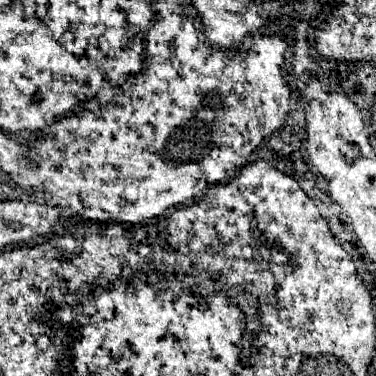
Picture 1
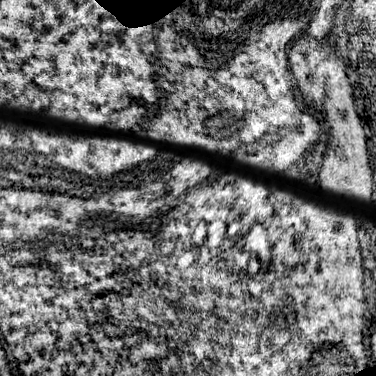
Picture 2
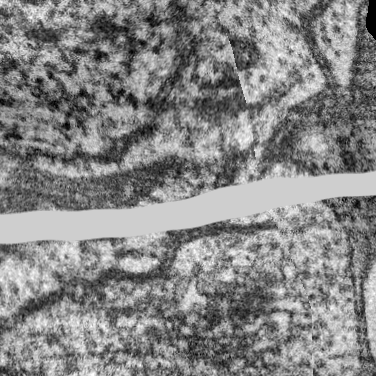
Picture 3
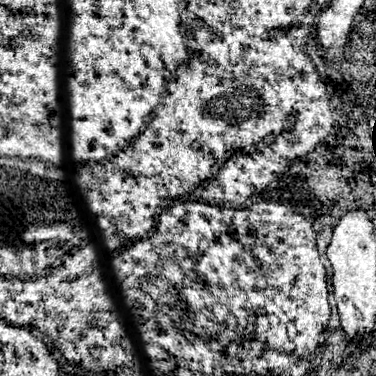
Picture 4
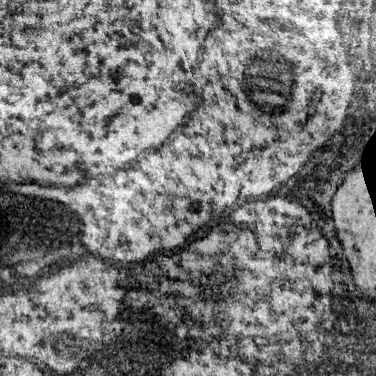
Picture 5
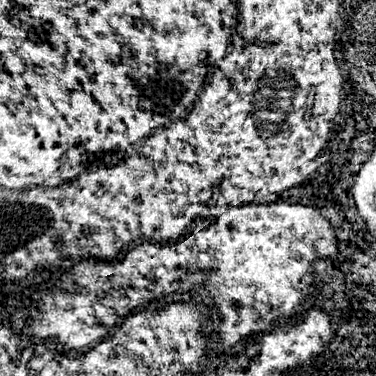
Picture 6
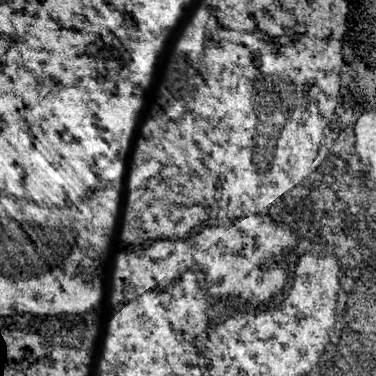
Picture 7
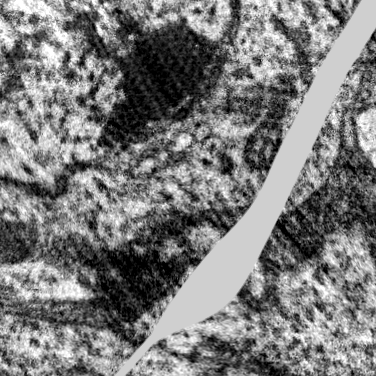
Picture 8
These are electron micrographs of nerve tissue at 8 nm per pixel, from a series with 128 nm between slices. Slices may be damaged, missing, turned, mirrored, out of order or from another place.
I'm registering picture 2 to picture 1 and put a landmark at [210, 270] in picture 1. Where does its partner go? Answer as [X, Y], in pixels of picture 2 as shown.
[218, 259]

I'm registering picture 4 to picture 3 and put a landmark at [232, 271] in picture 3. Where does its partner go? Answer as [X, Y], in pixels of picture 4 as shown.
[208, 248]

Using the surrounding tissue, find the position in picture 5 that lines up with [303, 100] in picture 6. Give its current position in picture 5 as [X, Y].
[313, 91]

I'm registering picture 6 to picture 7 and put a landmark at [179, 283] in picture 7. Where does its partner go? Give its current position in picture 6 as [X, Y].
[198, 285]

